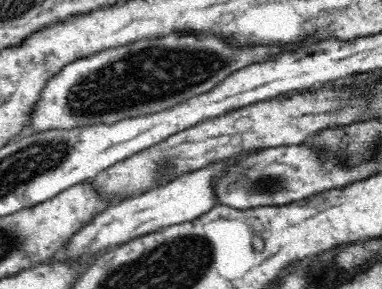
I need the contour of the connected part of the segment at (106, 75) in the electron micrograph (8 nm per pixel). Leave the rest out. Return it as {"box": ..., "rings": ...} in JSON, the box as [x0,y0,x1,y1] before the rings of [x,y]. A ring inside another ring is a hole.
{"box":[27,33,301,133],"rings":[[[171,33],[158,39],[141,39],[130,45],[107,49],[79,61],[70,62],[47,81],[46,87],[42,90],[39,100],[34,106],[27,132],[38,133],[45,130],[75,128],[75,126],[87,124],[111,124],[119,122],[123,118],[133,118],[141,114],[153,114],[167,110],[187,98],[193,98],[195,94],[203,94],[207,90],[215,88],[219,82],[234,73],[235,70],[255,62],[271,60],[281,52],[294,51],[301,47],[299,45],[287,45],[286,47],[279,47],[279,45],[274,47],[259,45],[257,47],[257,45],[253,45],[239,49],[239,47],[227,46],[223,40],[215,38],[215,36],[205,36],[205,34],[189,36],[189,33]]]}

